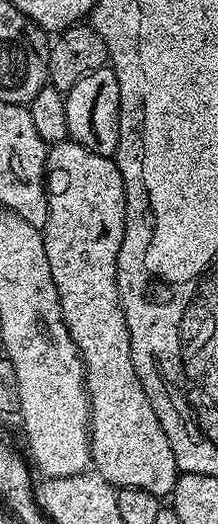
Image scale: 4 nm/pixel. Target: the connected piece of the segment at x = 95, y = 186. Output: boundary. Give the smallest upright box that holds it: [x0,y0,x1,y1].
[43,141,179,497]

